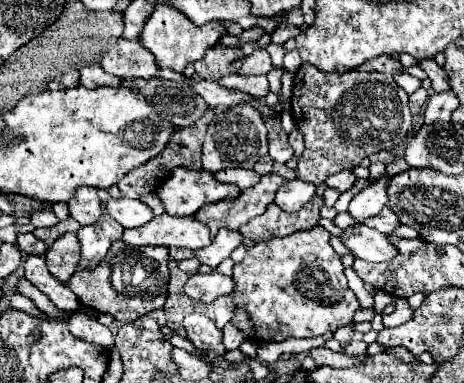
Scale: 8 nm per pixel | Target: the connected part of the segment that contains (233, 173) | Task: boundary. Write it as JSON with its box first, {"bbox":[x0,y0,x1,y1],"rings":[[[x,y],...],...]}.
{"bbox":[213,169,261,189],"rings":[[[227,169],[227,171],[219,171],[213,175],[217,181],[221,183],[233,183],[239,189],[247,189],[251,185],[255,185],[261,177],[257,177],[255,173],[251,173],[251,169]]]}

